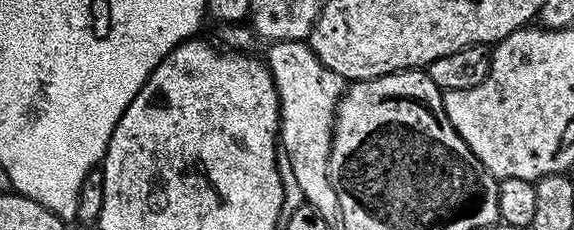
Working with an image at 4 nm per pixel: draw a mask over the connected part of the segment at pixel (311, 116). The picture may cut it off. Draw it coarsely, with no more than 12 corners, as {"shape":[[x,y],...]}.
{"shape":[[301,41],[269,47],[299,186],[324,184],[344,79]]}

